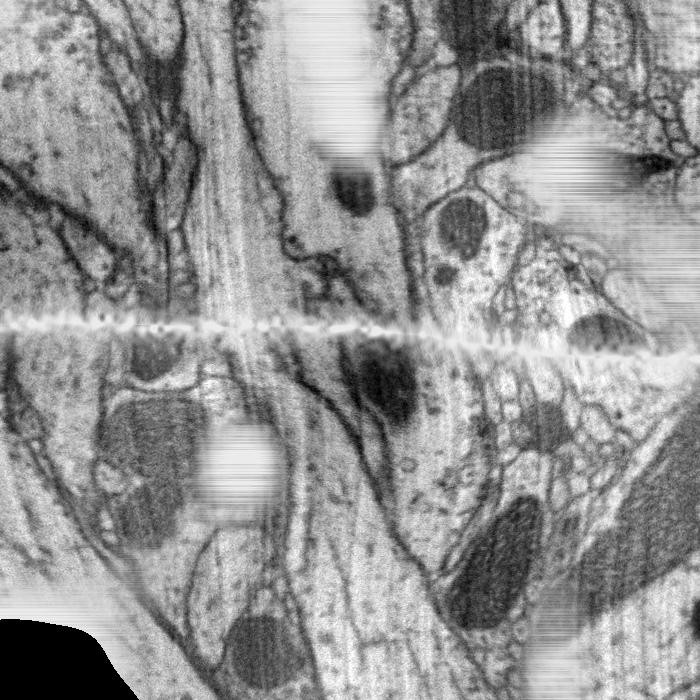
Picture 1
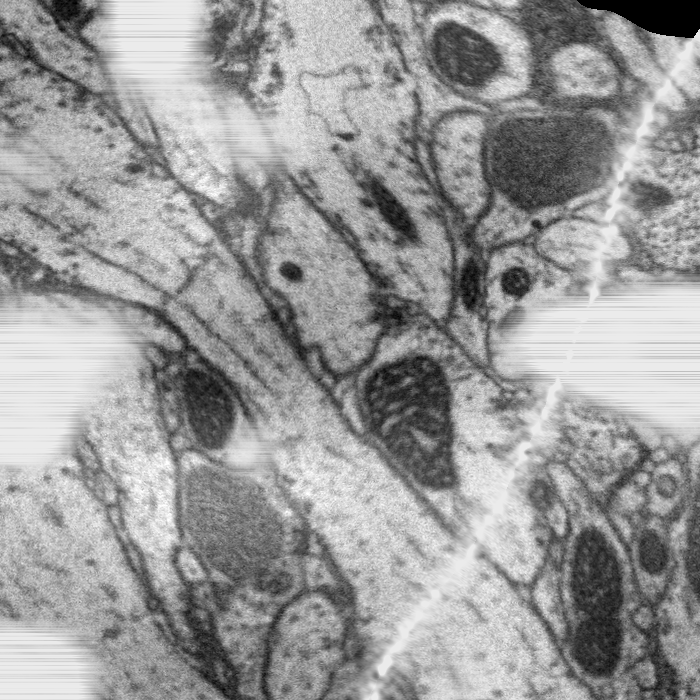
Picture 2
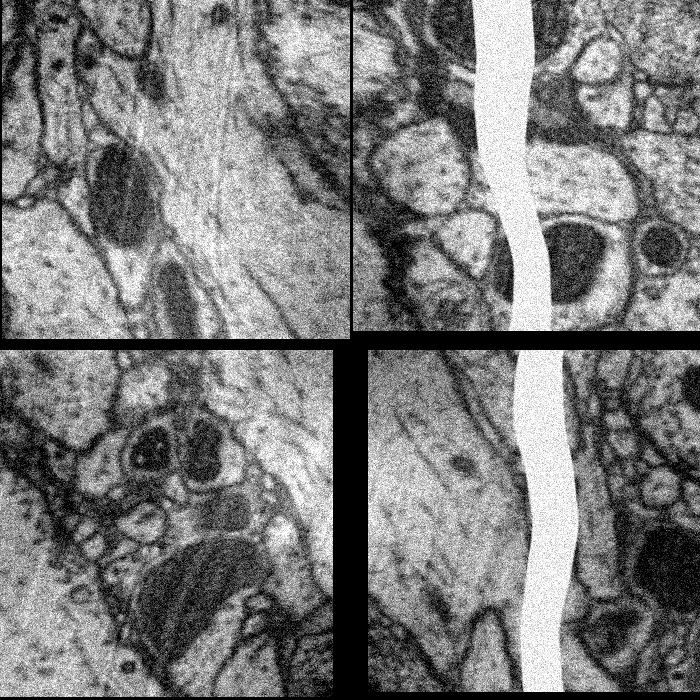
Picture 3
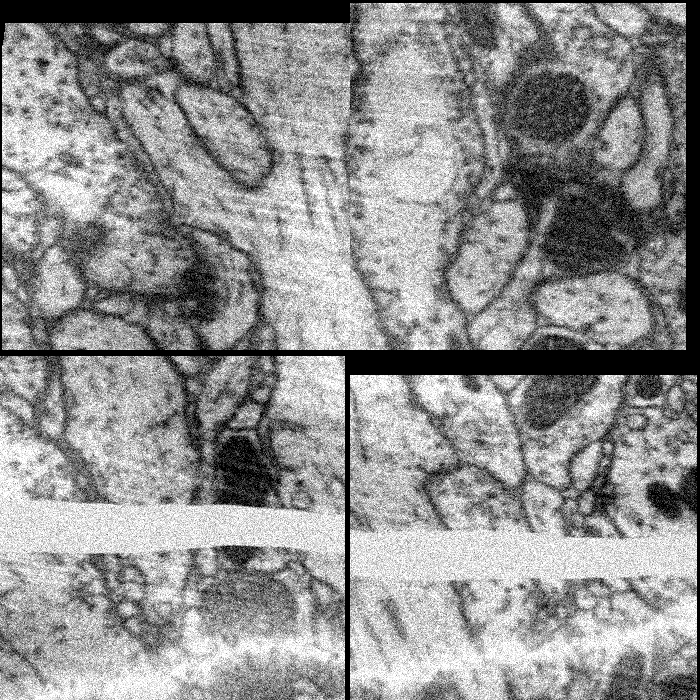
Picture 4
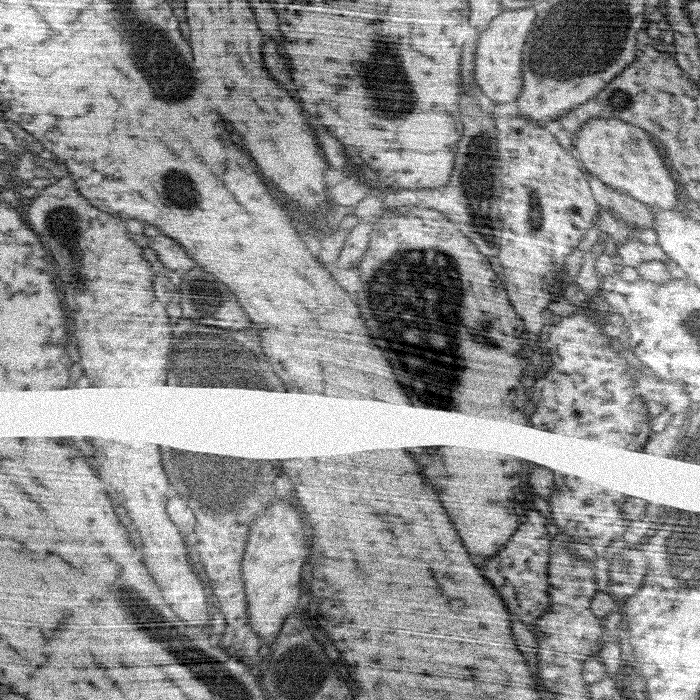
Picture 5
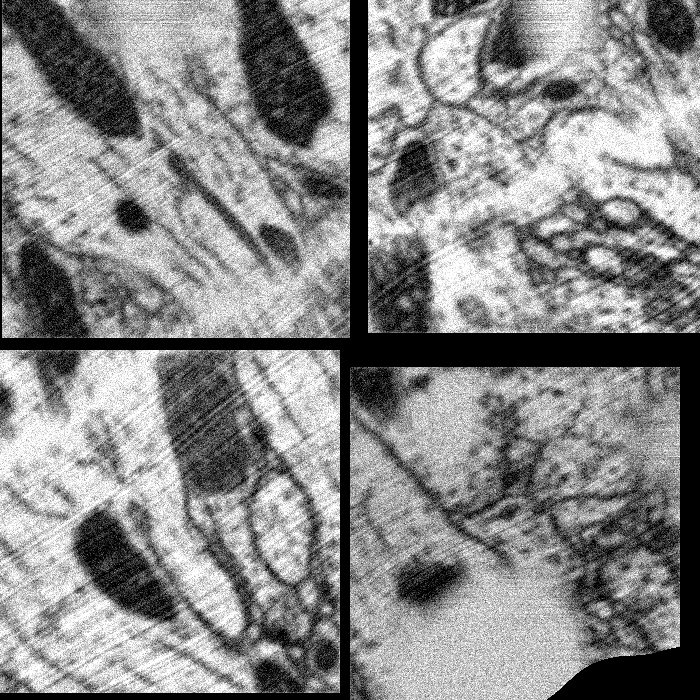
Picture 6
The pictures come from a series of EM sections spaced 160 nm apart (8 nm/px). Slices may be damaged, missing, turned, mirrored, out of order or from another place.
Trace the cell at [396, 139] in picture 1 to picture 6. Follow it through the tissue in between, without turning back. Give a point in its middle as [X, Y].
[452, 62]

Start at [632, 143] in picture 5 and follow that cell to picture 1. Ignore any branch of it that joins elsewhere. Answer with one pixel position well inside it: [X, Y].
[513, 180]

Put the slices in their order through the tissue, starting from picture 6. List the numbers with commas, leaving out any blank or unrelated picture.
6, 5, 2, 1, 4, 3

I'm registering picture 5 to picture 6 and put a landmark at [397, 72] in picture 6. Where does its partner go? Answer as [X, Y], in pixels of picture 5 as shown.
[461, 55]

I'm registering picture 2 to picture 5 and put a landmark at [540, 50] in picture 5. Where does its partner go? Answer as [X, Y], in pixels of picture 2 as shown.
[514, 159]

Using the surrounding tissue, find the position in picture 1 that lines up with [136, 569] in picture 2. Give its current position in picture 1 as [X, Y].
[66, 497]

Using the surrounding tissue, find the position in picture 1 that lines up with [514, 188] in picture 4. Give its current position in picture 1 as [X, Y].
[434, 71]

